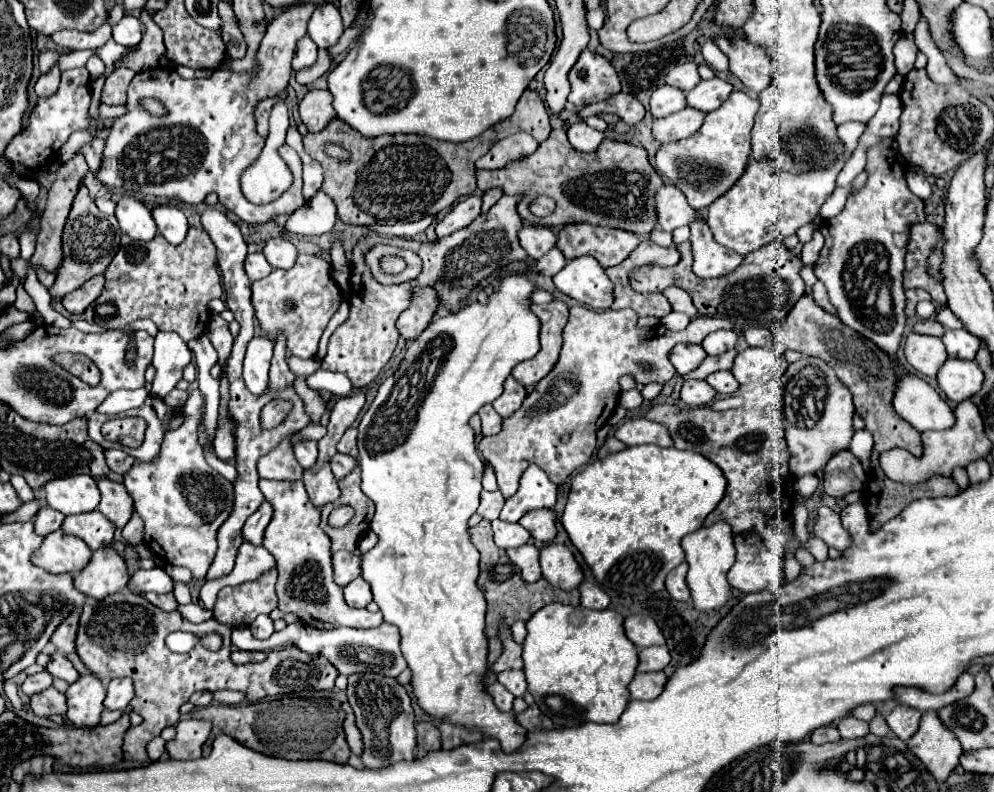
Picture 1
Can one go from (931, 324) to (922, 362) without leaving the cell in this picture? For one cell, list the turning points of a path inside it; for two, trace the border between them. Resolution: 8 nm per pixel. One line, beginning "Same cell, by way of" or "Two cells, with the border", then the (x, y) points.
Two cells, with the border (913, 332), (916, 332), (917, 334), (942, 337)

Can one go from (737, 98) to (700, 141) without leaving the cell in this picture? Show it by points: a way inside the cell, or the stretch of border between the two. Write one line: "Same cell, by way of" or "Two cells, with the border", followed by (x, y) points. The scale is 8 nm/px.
Same cell, by way of (712, 147)

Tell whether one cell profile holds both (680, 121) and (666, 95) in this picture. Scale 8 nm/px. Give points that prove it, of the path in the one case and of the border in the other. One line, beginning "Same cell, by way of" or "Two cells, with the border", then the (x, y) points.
Two cells, with the border (655, 119), (664, 118), (665, 116), (670, 116), (675, 112), (680, 112), (681, 110), (683, 110), (683, 108), (686, 108), (688, 105)

